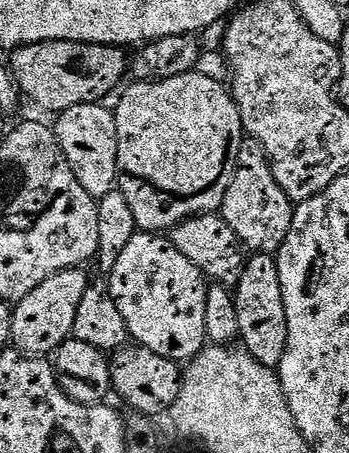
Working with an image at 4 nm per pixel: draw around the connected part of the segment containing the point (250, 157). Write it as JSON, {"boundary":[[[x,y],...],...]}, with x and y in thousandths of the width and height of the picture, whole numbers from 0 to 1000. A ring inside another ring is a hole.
{"boundary":[[[739,316],[699,318],[685,331],[685,364],[668,375],[673,393],[639,442],[633,475],[711,552],[777,558],[822,532],[848,455],[788,393],[788,375],[762,329]]]}

